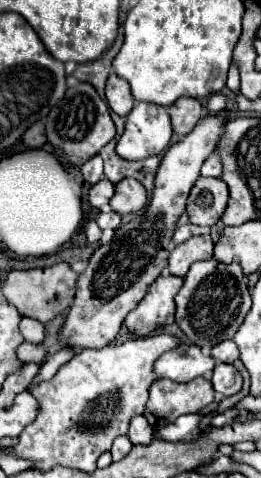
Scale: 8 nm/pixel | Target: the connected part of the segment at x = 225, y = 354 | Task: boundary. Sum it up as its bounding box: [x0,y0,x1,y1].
[212,341,238,363]

